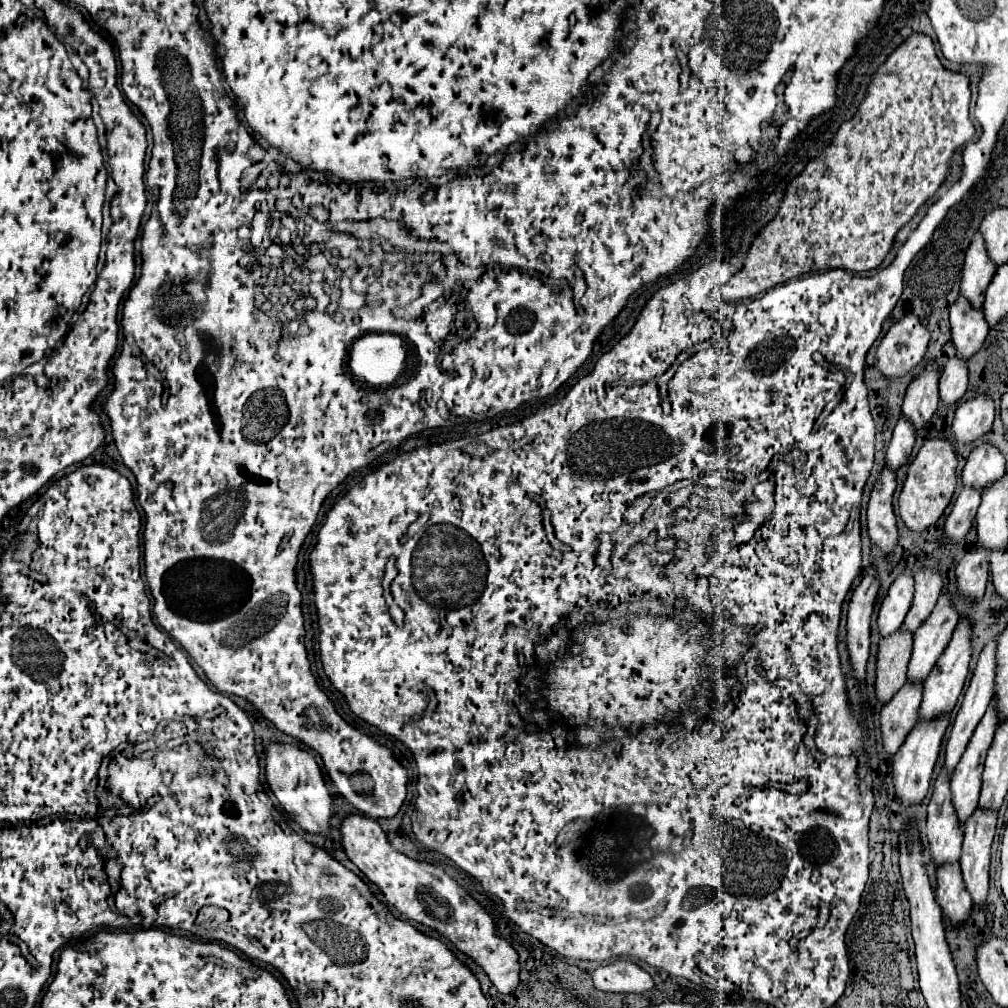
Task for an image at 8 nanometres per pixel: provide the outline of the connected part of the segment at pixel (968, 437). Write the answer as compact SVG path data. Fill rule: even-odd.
M976 395L956 409L952 433L958 443L970 445L990 433L994 423L994 401L988 395Z

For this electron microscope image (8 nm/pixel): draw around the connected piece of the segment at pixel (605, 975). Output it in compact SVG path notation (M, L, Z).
M620 959L608 965L600 965L592 973L592 977L594 977L594 987L600 991L644 993L654 987L652 977L630 959Z

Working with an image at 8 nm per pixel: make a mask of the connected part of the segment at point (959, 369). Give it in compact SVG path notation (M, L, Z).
M958 357L948 359L940 375L940 401L946 407L956 405L968 389L968 369L966 363Z

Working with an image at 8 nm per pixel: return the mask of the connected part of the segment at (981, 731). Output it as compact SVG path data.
M992 703L986 715L982 717L982 721L978 723L960 763L954 769L952 781L950 781L952 805L956 809L956 817L962 829L966 825L966 817L970 817L970 813L974 813L974 807L978 807L984 757L992 745L996 725L998 725L998 719L994 711L994 703Z

